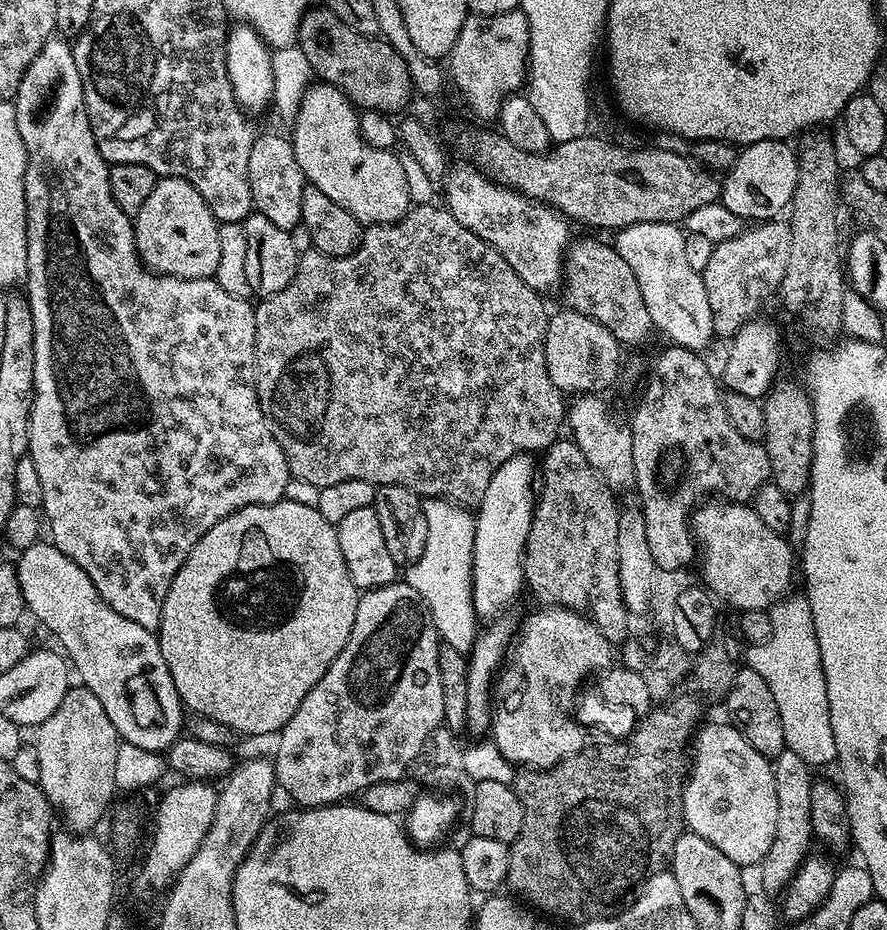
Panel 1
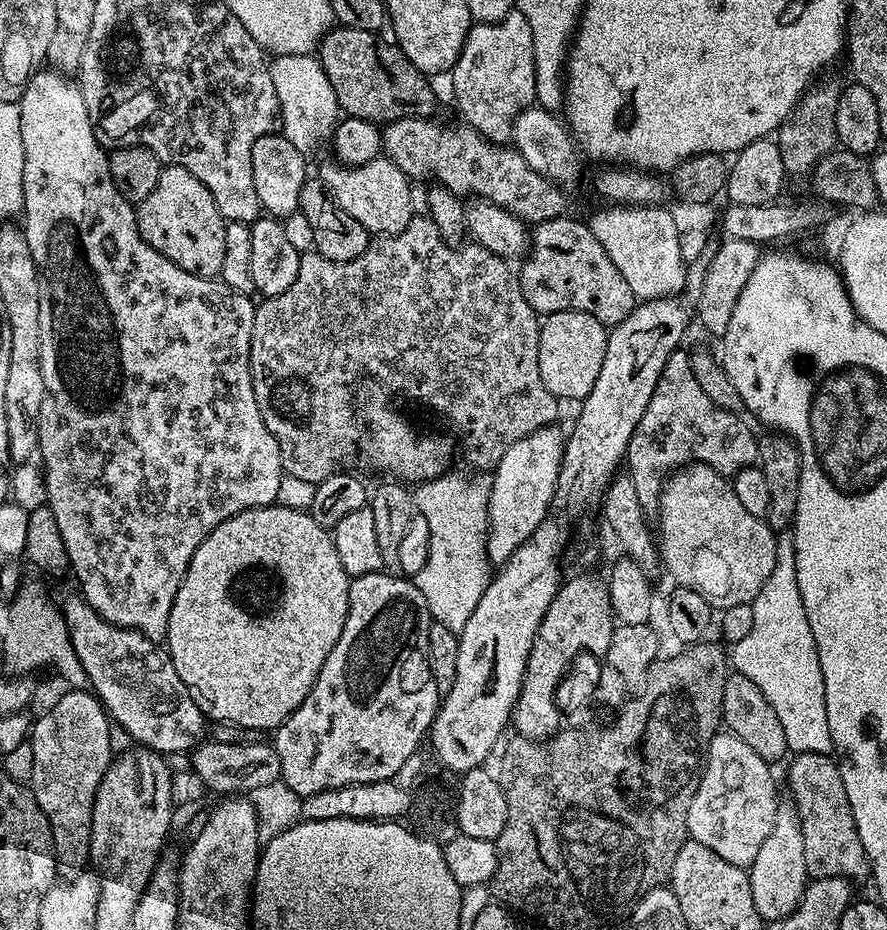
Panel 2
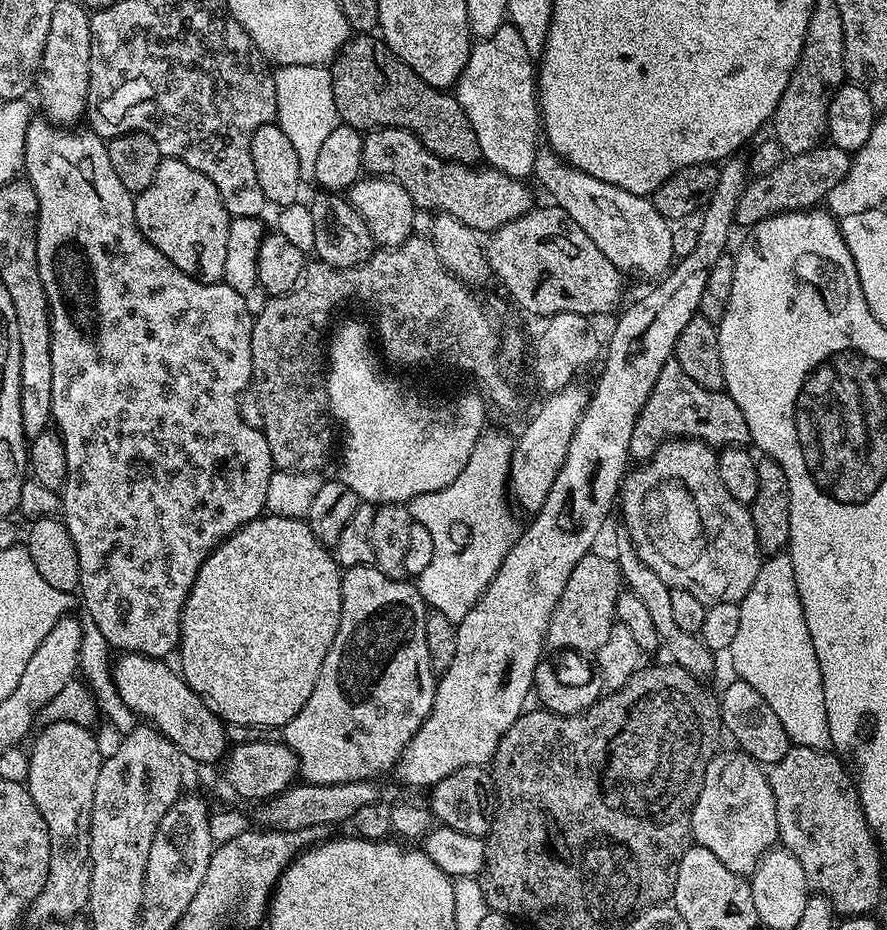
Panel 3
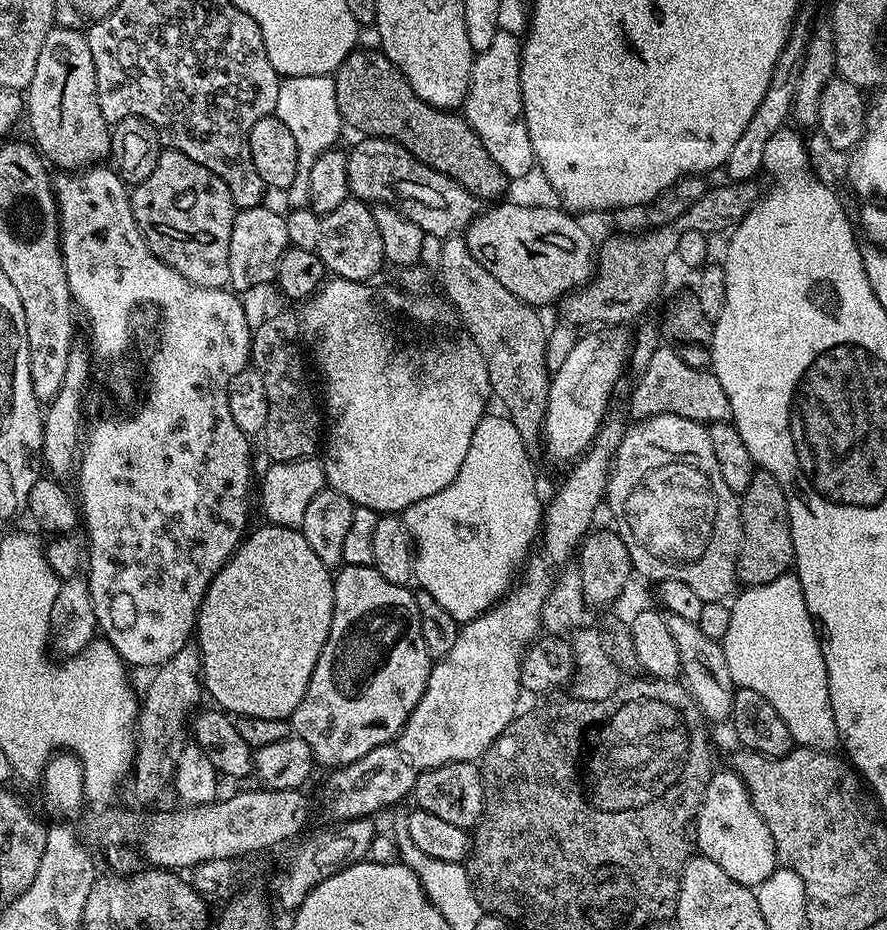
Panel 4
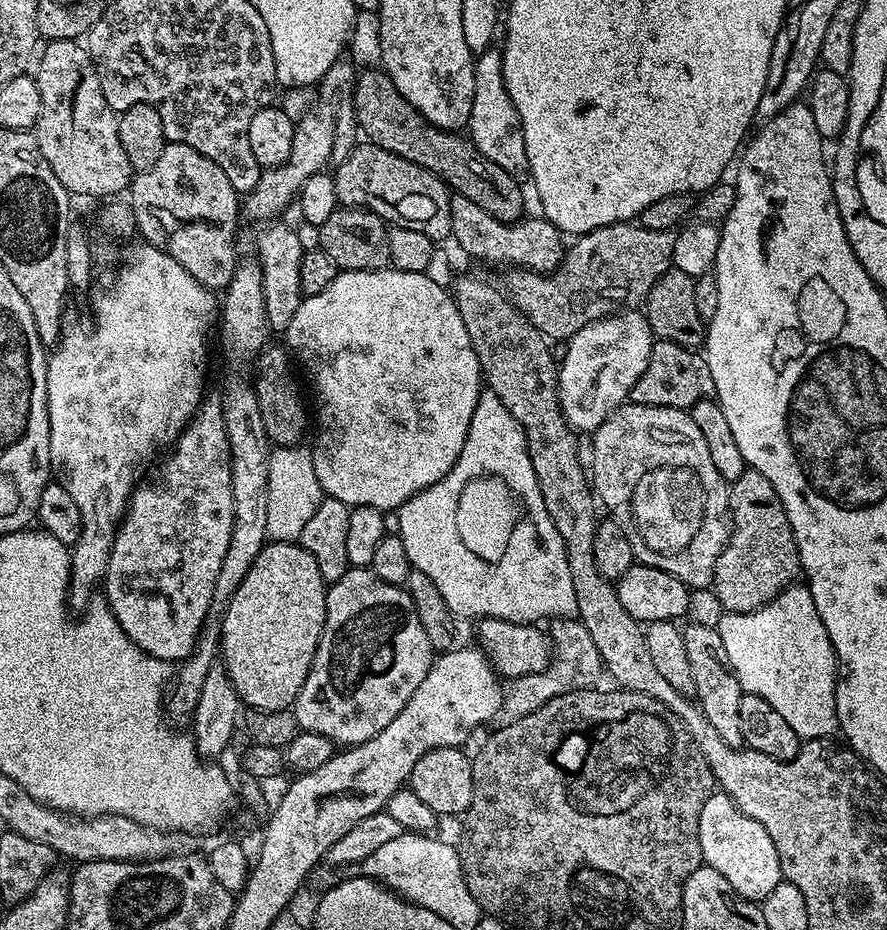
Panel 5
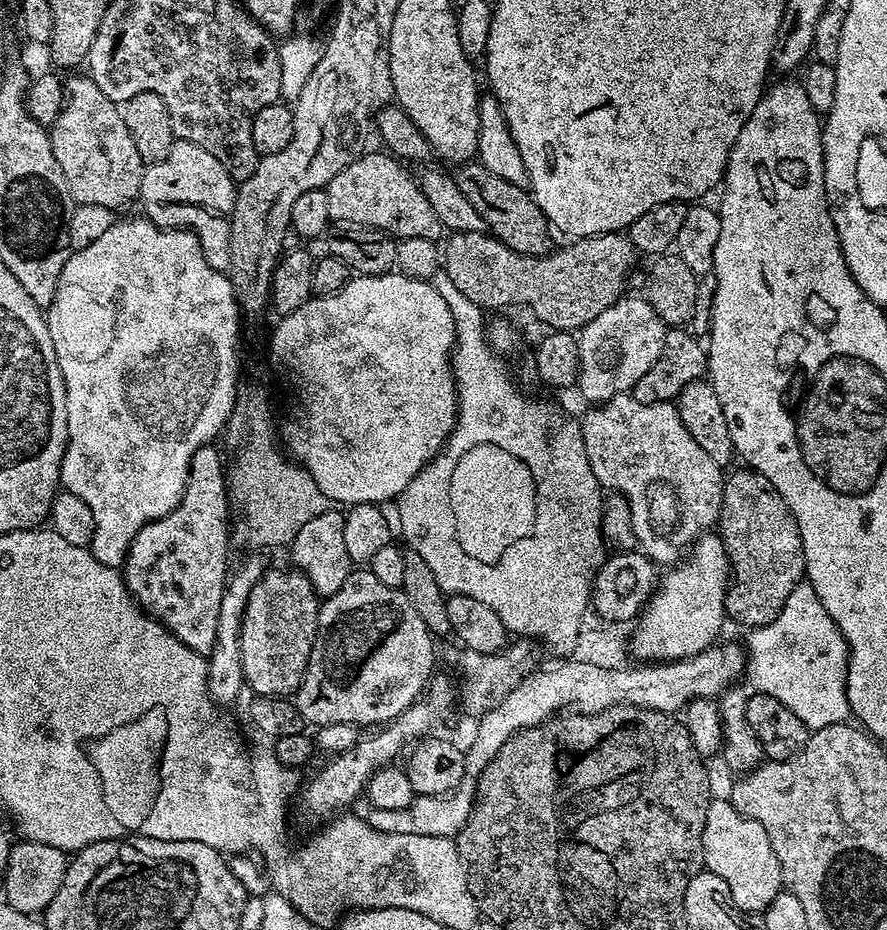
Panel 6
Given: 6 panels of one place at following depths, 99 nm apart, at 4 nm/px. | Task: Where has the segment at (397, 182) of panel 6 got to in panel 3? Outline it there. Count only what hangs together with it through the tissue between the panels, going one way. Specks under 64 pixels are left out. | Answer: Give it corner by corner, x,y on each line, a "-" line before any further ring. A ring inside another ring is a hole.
373,128
363,133
363,171
396,180
410,194
417,209
452,215
479,234
491,234
532,211
532,192
525,181
487,166
455,164
438,158
405,128

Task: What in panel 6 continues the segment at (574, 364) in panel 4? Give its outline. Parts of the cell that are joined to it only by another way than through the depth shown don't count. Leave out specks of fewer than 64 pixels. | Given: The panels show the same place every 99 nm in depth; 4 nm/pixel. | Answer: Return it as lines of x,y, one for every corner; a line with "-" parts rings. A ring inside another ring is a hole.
625,295
614,306
602,310
585,328
578,332
580,379
578,389
589,405
603,404
605,400
631,393
632,387
658,362
666,325
651,308
643,295

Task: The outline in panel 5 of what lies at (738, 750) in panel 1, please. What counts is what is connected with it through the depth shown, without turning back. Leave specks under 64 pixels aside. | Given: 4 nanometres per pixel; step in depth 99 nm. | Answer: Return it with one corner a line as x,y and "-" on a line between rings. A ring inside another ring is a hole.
716,790
706,798
698,822
698,838
704,855
703,863
718,870
718,874
722,874
722,878
734,886
742,899
762,902
770,890
782,882
778,850
774,850
774,842
770,842
766,826
742,814
742,810
738,810
726,793

